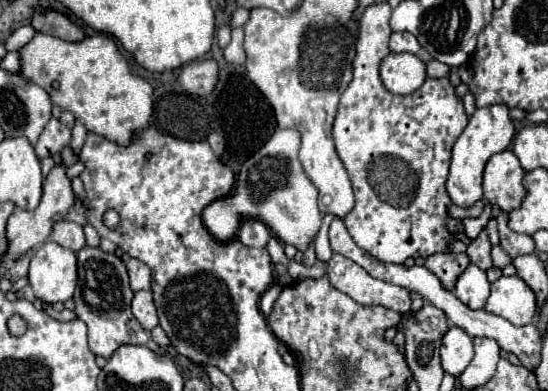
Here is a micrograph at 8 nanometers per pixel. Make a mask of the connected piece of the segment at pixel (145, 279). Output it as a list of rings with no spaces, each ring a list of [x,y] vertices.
[[[130,258],[126,262],[126,268],[128,268],[128,276],[130,276],[130,288],[134,292],[138,292],[138,290],[150,290],[152,272],[150,272],[150,268],[146,268],[146,264],[142,264],[136,258]]]

